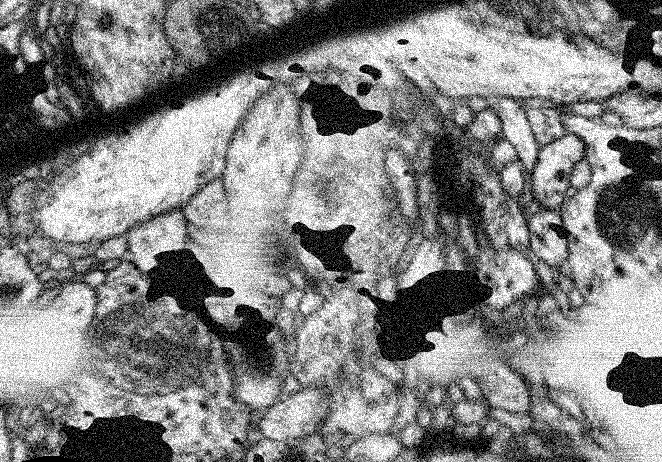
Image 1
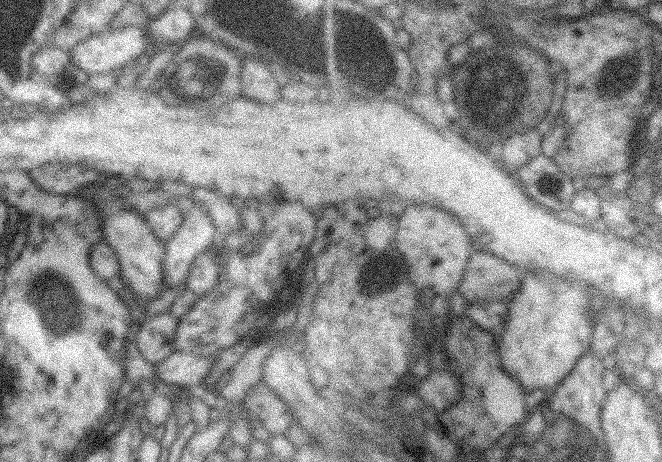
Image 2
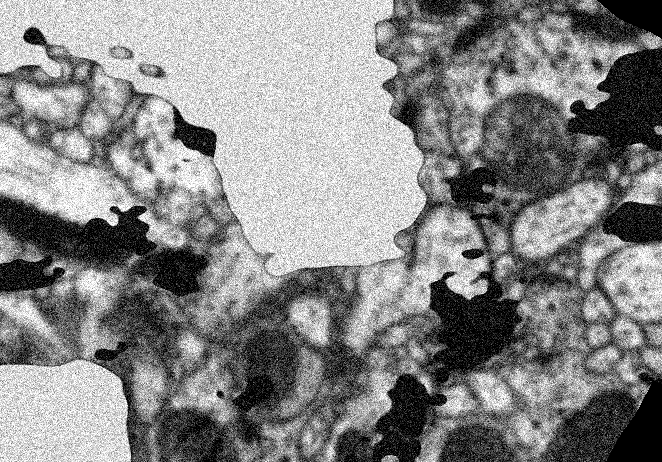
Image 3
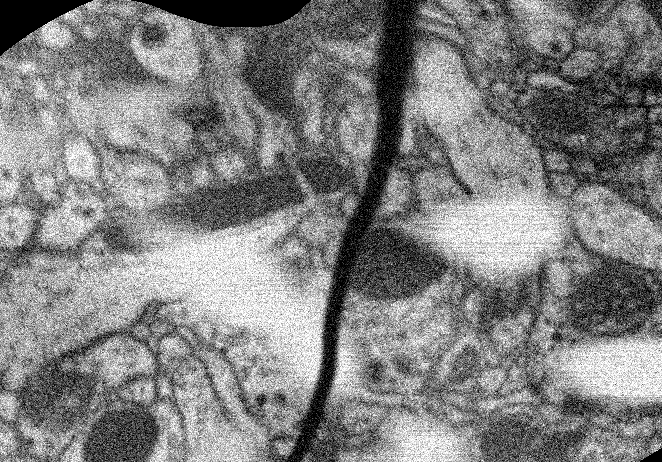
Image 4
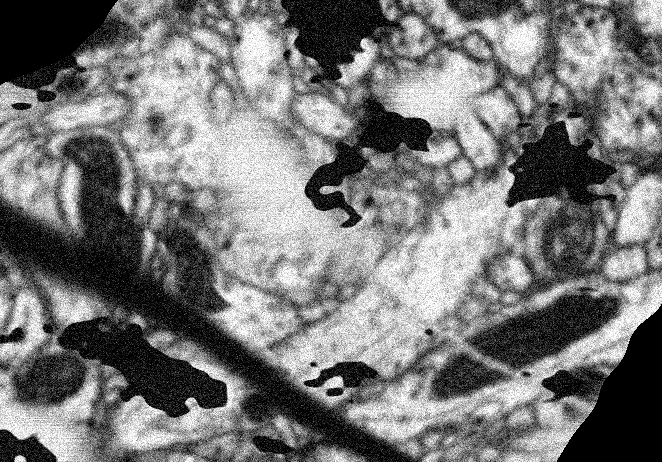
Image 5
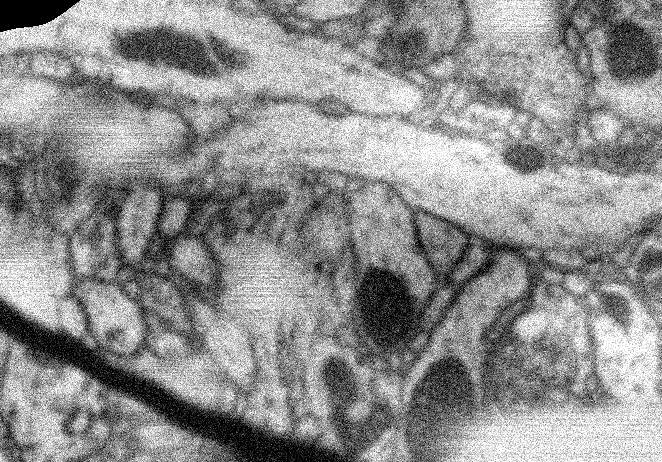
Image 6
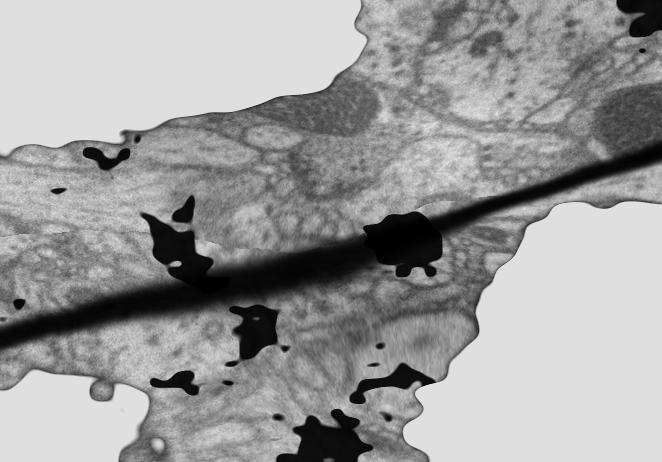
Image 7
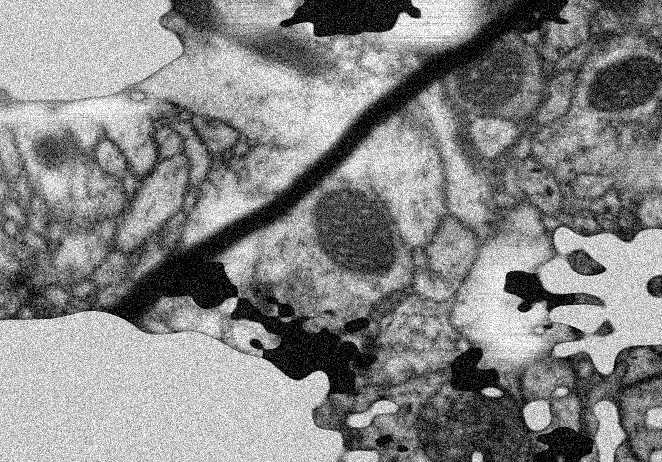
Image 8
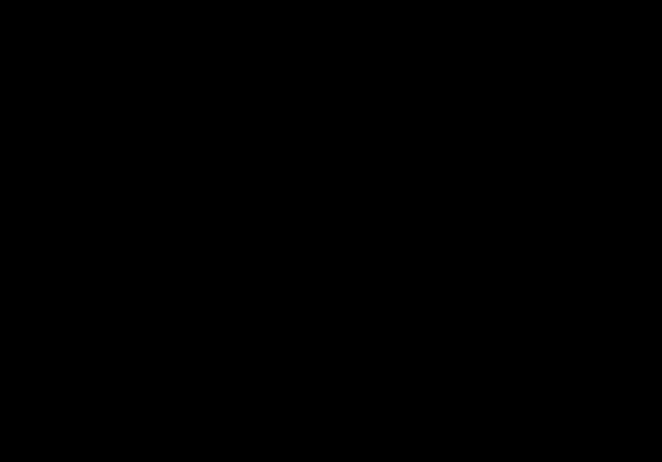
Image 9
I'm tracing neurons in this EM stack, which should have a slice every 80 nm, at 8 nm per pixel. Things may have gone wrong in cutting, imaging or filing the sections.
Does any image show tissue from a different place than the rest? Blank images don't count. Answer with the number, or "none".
7

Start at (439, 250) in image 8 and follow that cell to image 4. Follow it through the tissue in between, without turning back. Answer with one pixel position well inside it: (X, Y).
(444, 198)

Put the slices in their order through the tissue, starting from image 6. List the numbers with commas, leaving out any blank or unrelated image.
6, 5, 1, 2, 8, 3, 4

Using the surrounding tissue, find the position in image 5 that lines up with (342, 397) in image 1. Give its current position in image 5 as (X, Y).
(161, 94)

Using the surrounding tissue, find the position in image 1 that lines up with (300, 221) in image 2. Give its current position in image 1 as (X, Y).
(417, 107)

